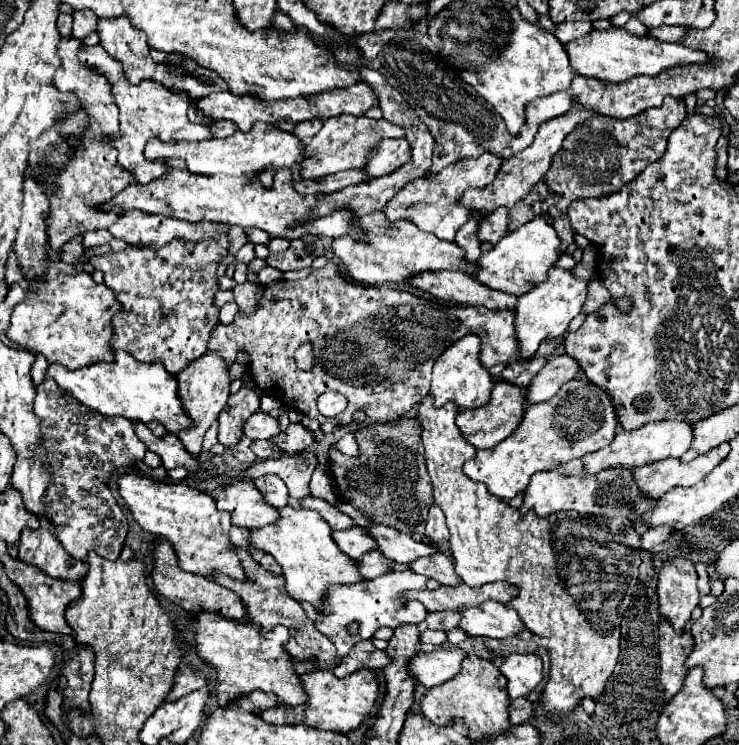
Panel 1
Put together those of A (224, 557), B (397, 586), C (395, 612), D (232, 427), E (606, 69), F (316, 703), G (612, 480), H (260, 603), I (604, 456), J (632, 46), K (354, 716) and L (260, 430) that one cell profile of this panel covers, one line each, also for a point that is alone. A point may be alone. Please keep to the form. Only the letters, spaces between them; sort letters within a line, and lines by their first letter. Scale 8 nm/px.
A
B C
D
E J
F K
G
H
I
L

